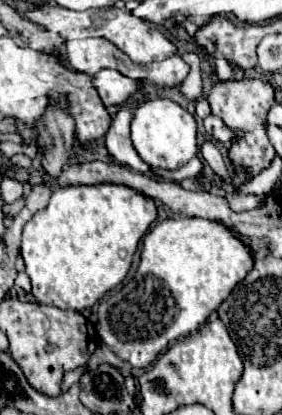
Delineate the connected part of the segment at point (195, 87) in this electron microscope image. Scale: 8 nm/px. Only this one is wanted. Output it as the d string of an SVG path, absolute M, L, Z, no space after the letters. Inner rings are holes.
M185 52L182 59L190 65L190 72L180 85L180 91L189 99L197 100L203 96L203 80L200 70L200 58L194 52Z

